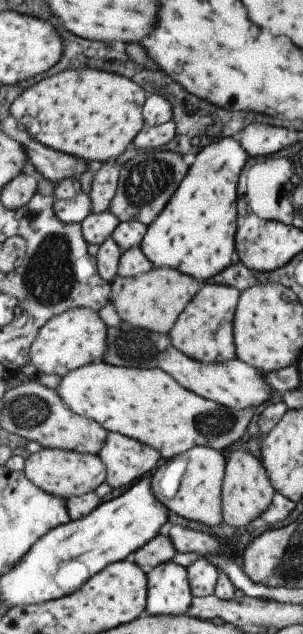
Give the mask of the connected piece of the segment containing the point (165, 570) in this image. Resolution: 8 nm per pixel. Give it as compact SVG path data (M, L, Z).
M166 561L146 570L145 610L149 615L184 615L192 595L187 570L174 561Z

